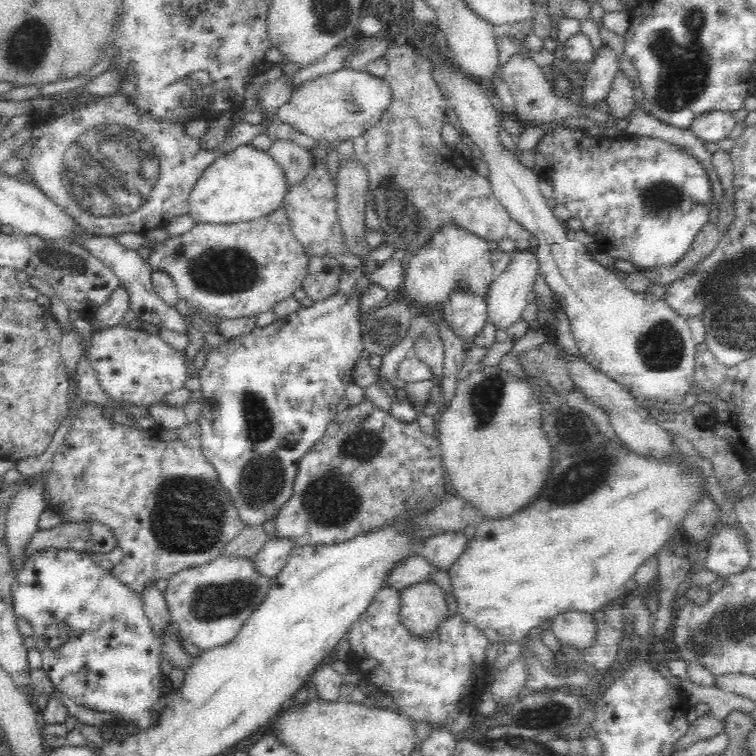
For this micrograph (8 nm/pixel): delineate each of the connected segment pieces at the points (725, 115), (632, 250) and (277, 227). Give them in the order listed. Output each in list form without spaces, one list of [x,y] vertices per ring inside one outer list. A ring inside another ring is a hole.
[[[716,110],[696,117],[689,130],[702,143],[717,143],[729,138],[737,123],[730,112]]]
[[[558,122],[542,124],[540,127],[554,127],[555,130],[542,138],[534,148],[534,168],[536,168],[540,179],[552,181],[553,197],[557,204],[565,206],[571,214],[571,217],[579,218],[582,221],[583,229],[590,234],[594,234],[598,241],[605,241],[607,252],[617,257],[618,263],[625,263],[631,269],[642,270],[645,268],[669,265],[682,258],[682,255],[690,248],[692,242],[697,237],[698,232],[702,230],[709,222],[710,206],[712,206],[712,181],[708,178],[706,169],[698,159],[688,152],[685,152],[680,146],[670,142],[659,140],[658,138],[649,138],[644,136],[629,136],[628,134],[616,134],[612,137],[596,137],[588,134],[582,128],[562,128]]]
[[[280,205],[276,210],[260,218],[245,221],[195,222],[188,232],[170,237],[151,248],[147,261],[153,270],[167,274],[174,281],[178,294],[194,311],[221,319],[256,317],[261,312],[272,310],[278,302],[294,296],[294,292],[302,287],[309,269],[306,247],[294,235],[284,205]]]

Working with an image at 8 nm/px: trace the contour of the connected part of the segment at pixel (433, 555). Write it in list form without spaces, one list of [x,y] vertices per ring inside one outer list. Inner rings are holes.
[[[462,530],[435,534],[422,543],[419,555],[438,570],[447,571],[456,558],[464,552],[468,540]]]

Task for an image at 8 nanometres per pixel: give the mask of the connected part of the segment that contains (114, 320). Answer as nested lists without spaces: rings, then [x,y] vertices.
[[[120,286],[100,308],[90,318],[93,324],[93,332],[102,332],[112,326],[122,325],[124,314],[129,310],[129,300],[124,287]]]

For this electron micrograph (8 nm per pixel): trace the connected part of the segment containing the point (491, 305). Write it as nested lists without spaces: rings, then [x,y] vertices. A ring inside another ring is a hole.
[[[530,247],[525,250],[515,250],[511,253],[508,267],[500,273],[485,298],[489,321],[498,330],[506,330],[506,328],[510,328],[512,324],[516,324],[522,318],[522,312],[528,306],[528,300],[532,295],[532,289],[539,273],[538,268],[537,258],[531,252]]]

